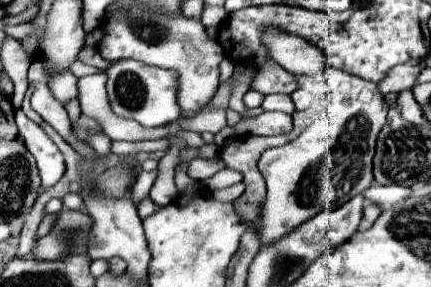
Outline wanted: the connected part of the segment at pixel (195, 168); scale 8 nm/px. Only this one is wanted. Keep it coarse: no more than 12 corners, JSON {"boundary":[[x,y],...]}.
{"boundary":[[194,158],[188,176],[208,180],[226,164],[220,158]]}

